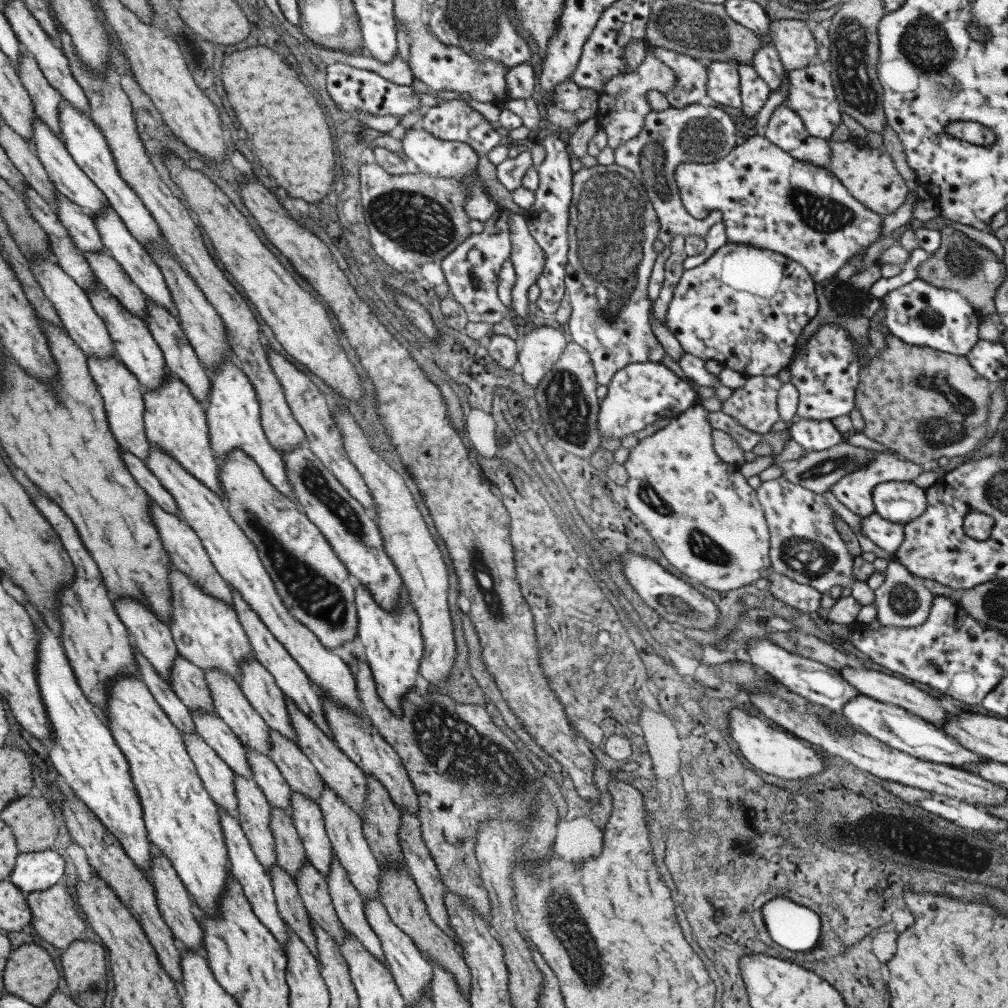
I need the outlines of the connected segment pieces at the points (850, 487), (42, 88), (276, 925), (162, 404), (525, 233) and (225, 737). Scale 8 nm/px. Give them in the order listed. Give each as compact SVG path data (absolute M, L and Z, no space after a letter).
M876 452L875 457L869 462L861 466L859 469L853 470L835 482L830 490L836 498L847 506L852 513L864 518L873 514L872 494L874 487L884 482L900 481L913 482L923 472L923 465L916 464L911 460L904 459L898 454L887 452Z
M24 49L16 70L20 76L21 84L25 86L30 99L32 99L36 117L47 124L61 138L59 119L62 95L48 83L38 68L36 59L32 58Z
M218 806L218 809L219 819L227 846L230 874L242 885L244 894L251 904L254 914L260 919L260 922L270 930L276 937L276 940L282 944L284 948L285 944L289 941L289 934L286 932L286 923L280 916L277 907L271 877L267 874L265 866L258 860L256 853L252 850L250 841L243 831L240 822L238 822L236 818L232 818L230 813L223 811L222 807Z
M168 371L158 388L149 391L144 388L143 399L145 433L150 444L164 449L204 486L214 491L222 500L226 499L219 481L219 463L210 446L205 406L194 398L189 386Z
M510 211L511 255L509 258L516 271L516 282L512 289L511 312L514 316L523 318L526 325L529 322L528 317L526 317L530 303L528 295L541 273L545 254L542 247L530 234L525 217L525 214L521 215Z
M196 709L191 712L191 717L195 732L218 753L234 774L253 779L245 747L233 730L216 713Z

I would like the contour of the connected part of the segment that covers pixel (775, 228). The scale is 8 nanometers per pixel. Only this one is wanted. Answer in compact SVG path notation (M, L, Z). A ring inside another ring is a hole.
M754 135L749 137L742 145L736 145L722 160L713 163L709 162L708 164L692 162L678 165L676 168L676 183L684 208L694 218L702 220L709 215L710 211L719 210L723 214L722 223L725 224L727 240L730 243L750 245L754 248L768 249L783 254L799 262L811 274L816 283L824 282L824 280L832 280L834 276L837 276L837 272L843 266L846 266L852 257L865 252L870 245L879 240L883 231L883 217L862 204L858 199L855 199L828 169L796 160L796 158L790 156L785 150L778 148L773 142L770 142L765 136Z

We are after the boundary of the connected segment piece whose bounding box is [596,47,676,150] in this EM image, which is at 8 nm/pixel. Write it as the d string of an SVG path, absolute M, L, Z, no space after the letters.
M646 48L646 59L642 60L642 65L632 73L626 73L612 77L604 85L599 93L599 110L597 122L607 134L607 145L610 148L618 148L622 143L637 137L644 126L645 118L652 112L646 92L648 90L659 90L664 95L676 84L676 72L672 71L668 65L660 62L654 57L652 48Z

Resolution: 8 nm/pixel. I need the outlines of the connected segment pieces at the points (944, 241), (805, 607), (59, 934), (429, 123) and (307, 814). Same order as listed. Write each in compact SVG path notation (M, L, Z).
M951 227L941 230L941 244L937 251L917 266L917 278L932 286L958 291L982 317L996 313L995 294L1006 277L1006 265L990 249L982 247L960 230Z
M771 572L768 577L768 593L774 598L784 601L788 606L804 611L814 612L820 608L822 593L818 590L794 582L793 579L782 576L777 572Z
M64 882L55 884L48 890L31 892L26 895L26 900L32 913L31 924L38 936L55 948L66 950L74 941L86 938L86 920L82 919L78 906L74 903L76 900L72 899Z
M448 100L429 108L419 125L436 138L465 142L482 156L505 141L492 127L492 124L485 121L482 115L466 103L466 100Z
M291 788L291 819L293 825L296 827L300 840L308 860L325 876L327 880L327 874L330 870L334 854L331 848L331 842L328 838L327 832L324 829L323 814L321 808L310 797L304 796L298 791L292 791Z

